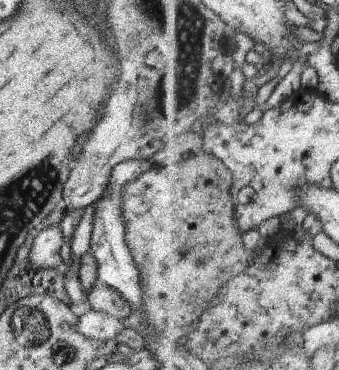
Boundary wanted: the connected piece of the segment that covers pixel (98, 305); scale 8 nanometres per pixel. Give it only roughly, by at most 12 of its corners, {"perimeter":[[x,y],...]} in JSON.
{"perimeter":[[93,287],[89,305],[121,321],[129,303],[111,287]]}

